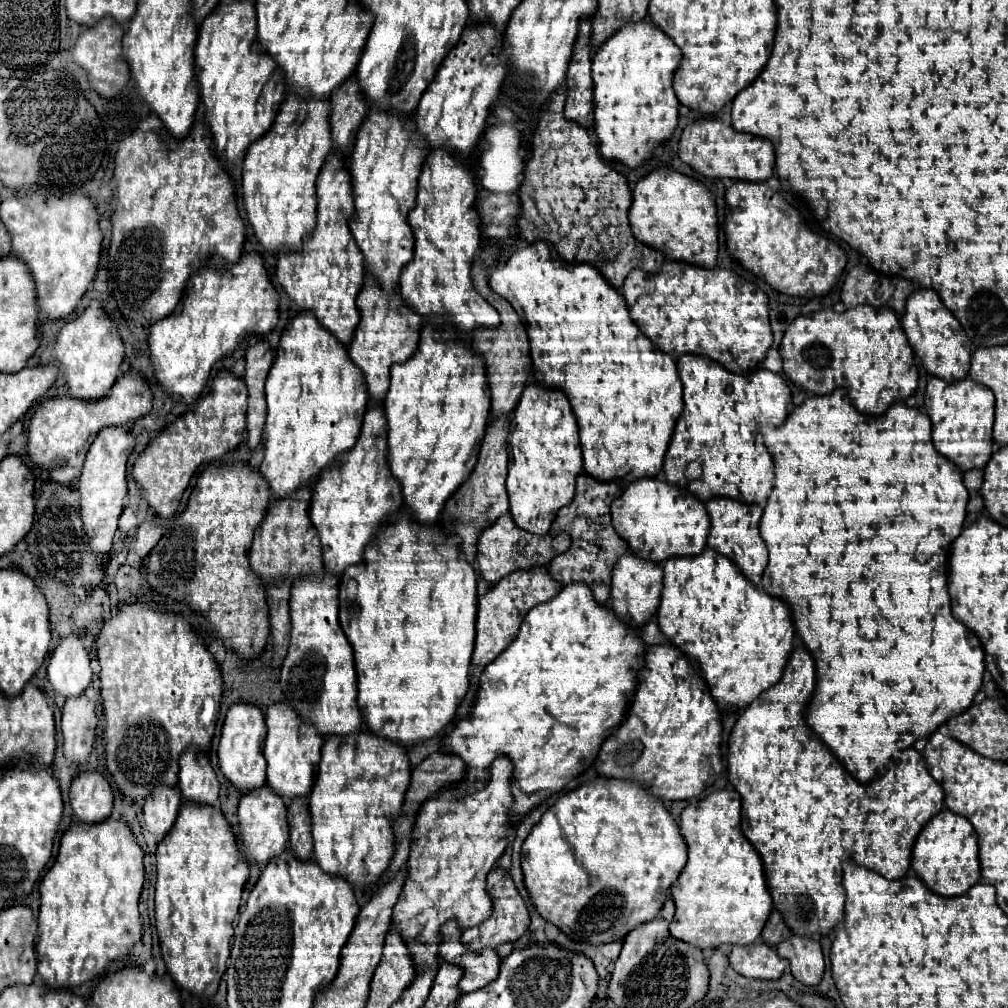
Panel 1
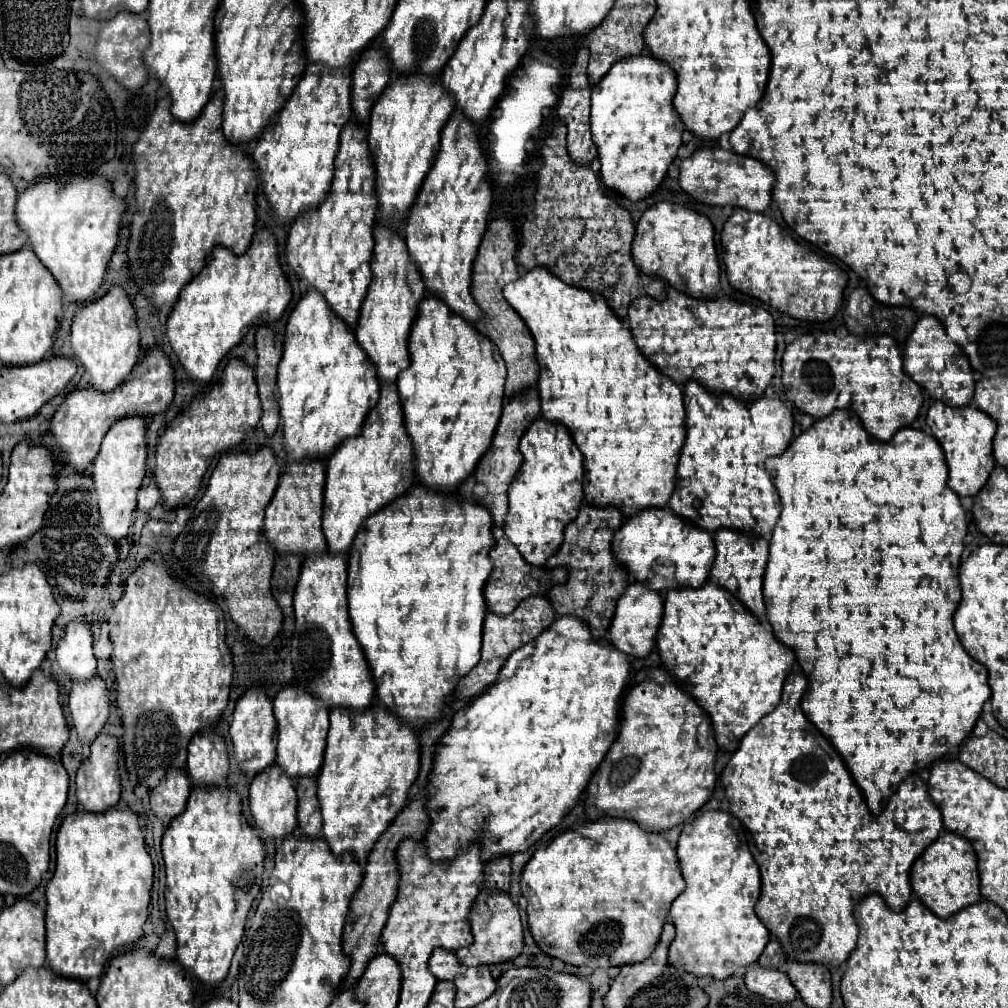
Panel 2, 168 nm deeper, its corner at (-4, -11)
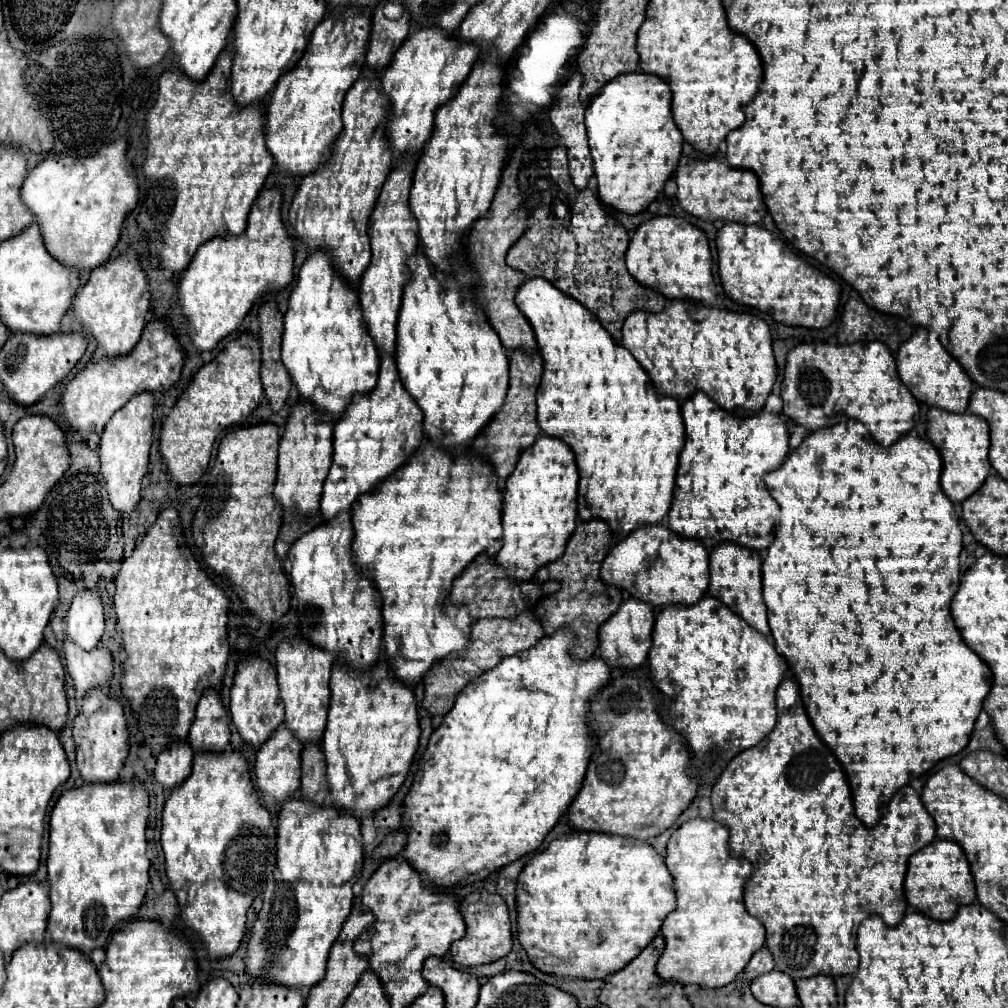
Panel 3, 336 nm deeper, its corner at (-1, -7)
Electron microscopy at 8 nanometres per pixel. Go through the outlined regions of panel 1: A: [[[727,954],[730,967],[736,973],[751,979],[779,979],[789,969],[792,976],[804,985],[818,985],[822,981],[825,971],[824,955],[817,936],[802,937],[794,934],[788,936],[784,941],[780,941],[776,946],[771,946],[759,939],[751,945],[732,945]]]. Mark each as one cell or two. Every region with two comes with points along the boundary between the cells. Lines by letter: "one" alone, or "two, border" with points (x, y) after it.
A: two, border (776, 946), (775, 951), (787, 962), (789, 968)

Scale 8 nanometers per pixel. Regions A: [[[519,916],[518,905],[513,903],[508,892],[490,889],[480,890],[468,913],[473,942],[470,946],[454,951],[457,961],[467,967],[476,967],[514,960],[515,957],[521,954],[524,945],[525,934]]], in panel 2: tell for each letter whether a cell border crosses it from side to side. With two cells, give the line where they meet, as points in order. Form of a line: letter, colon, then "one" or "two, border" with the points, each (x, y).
A: one

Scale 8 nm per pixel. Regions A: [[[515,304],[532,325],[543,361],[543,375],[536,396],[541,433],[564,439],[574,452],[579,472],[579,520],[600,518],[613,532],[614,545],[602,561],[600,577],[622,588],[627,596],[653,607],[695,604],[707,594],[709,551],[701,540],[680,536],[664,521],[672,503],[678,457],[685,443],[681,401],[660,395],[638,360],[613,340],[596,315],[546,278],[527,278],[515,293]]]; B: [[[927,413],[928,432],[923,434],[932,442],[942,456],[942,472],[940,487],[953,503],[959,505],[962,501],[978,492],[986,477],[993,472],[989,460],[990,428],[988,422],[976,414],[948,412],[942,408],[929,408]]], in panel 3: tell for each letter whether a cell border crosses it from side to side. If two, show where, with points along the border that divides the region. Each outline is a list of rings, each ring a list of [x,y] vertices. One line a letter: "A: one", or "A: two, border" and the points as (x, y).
A: two, border (663, 521), (642, 524), (639, 527), (633, 528), (625, 536), (614, 542)
B: one

